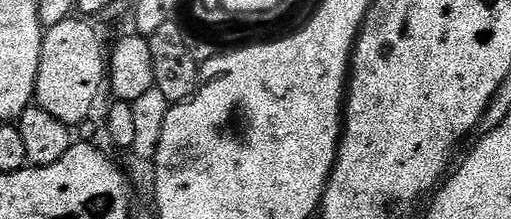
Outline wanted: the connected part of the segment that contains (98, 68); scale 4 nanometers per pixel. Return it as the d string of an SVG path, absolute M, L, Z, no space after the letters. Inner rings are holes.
M73 16L62 20L62 24L47 27L42 60L38 60L35 105L70 128L76 128L80 122L93 117L92 109L100 98L100 89L103 91L106 86L106 46L104 50L99 32L88 22L91 21Z

